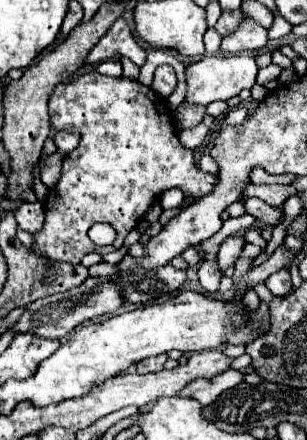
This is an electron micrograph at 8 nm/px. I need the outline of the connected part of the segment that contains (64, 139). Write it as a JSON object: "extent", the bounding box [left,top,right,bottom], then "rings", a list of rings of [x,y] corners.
{"extent":[54,132,80,154],"rings":[[[56,132],[54,134],[54,144],[58,148],[60,154],[68,154],[70,150],[74,150],[80,142],[80,134],[70,134],[70,132]]]}

